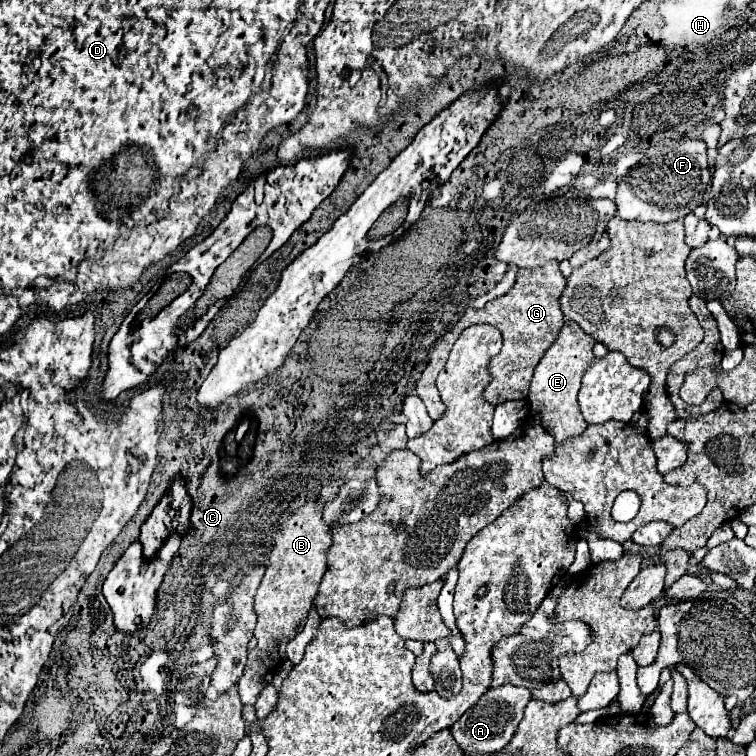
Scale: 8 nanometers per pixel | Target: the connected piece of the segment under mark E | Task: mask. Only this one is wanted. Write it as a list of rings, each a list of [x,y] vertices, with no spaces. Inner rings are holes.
[[[564,322],[554,344],[548,348],[548,352],[534,370],[534,378],[528,394],[528,406],[530,406],[528,422],[546,426],[548,432],[556,438],[556,444],[562,444],[570,436],[578,436],[578,432],[586,428],[576,396],[578,396],[578,384],[582,380],[582,372],[586,370],[586,364],[594,358],[592,354],[594,344],[596,344],[594,338],[586,334],[578,324]]]

